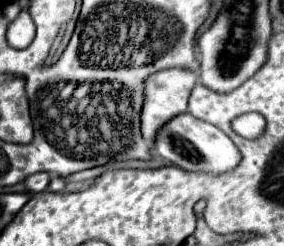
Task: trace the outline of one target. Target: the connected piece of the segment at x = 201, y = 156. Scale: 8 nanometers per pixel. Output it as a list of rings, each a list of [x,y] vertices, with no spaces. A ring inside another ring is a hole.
[[[189,113],[173,117],[157,135],[155,139],[155,149],[157,153],[171,161],[177,167],[189,169],[189,171],[201,171],[201,173],[211,173],[211,175],[221,175],[225,171],[231,171],[239,165],[241,153],[235,147],[235,143],[215,125],[205,123],[201,119],[191,117]]]

